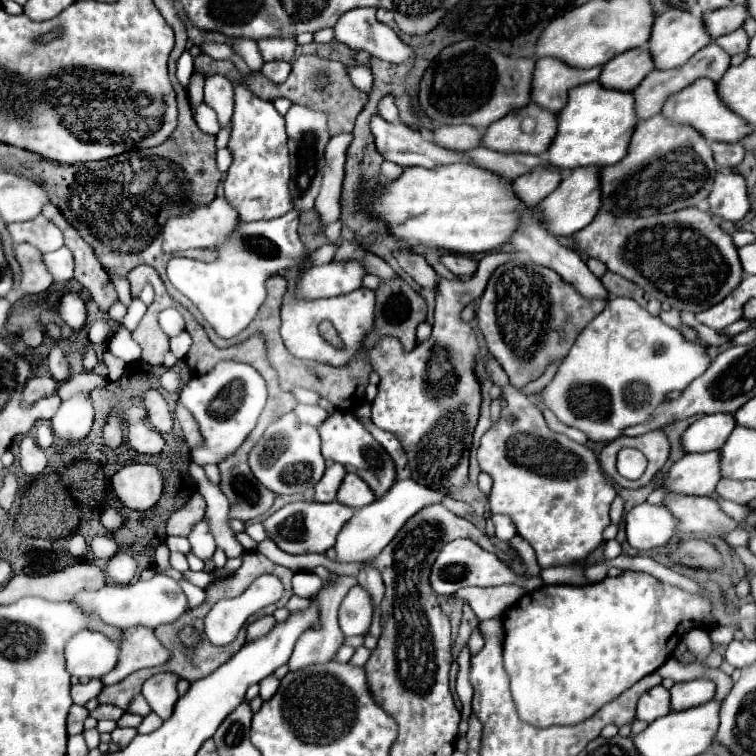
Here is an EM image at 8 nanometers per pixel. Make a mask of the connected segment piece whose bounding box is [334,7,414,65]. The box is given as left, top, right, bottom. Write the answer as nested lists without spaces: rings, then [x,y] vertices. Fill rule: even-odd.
[[[376,7],[346,11],[336,27],[336,39],[356,51],[366,51],[372,57],[400,65],[412,59],[414,51],[384,23],[376,21]]]

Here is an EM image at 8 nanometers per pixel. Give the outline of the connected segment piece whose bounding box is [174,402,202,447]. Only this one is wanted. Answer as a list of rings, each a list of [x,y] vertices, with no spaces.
[[[177,403],[174,411],[177,420],[180,423],[183,436],[189,447],[198,447],[198,443],[202,443],[202,435],[198,431],[198,425],[194,423],[191,413],[186,410],[180,403]]]

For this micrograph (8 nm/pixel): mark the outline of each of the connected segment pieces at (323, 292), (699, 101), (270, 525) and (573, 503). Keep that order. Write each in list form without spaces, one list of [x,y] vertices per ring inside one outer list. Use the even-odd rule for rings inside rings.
[[[350,259],[310,267],[304,269],[302,273],[304,275],[298,283],[298,297],[318,299],[318,297],[336,297],[360,289],[366,269],[362,267],[360,261]]]
[[[698,79],[692,83],[692,87],[686,87],[680,93],[672,95],[666,101],[662,113],[668,119],[674,119],[678,123],[690,123],[692,127],[698,127],[698,131],[702,131],[702,135],[706,135],[706,139],[710,139],[710,141],[736,143],[754,131],[754,127],[750,123],[746,123],[740,115],[736,115],[732,109],[728,109],[724,105],[724,101],[720,99],[720,95],[716,91],[716,83],[710,79]]]
[[[298,501],[298,503],[288,503],[276,513],[272,513],[264,521],[264,527],[268,531],[268,537],[274,539],[274,543],[286,553],[326,553],[330,547],[334,547],[336,535],[352,515],[354,515],[354,509],[338,501],[332,501],[332,503]]]
[[[486,357],[486,371],[490,375],[490,381],[502,389],[504,399],[508,403],[502,411],[500,421],[482,437],[478,449],[480,469],[494,479],[490,491],[490,509],[492,513],[504,513],[514,519],[518,535],[532,545],[532,549],[536,551],[538,565],[542,569],[554,565],[574,565],[586,559],[602,543],[602,531],[610,525],[608,509],[616,497],[616,491],[604,479],[592,449],[574,443],[566,435],[550,431],[538,407],[534,407],[534,403],[530,403],[530,399],[522,391],[510,385],[508,375],[492,357]]]

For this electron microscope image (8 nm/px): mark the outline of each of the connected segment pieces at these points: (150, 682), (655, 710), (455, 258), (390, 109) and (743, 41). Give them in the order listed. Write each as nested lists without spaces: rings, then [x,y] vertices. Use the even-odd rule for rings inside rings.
[[[158,673],[144,681],[144,697],[152,711],[162,719],[170,719],[174,705],[178,701],[178,685],[180,677],[176,673]]]
[[[656,685],[654,689],[646,691],[640,699],[638,699],[638,709],[636,709],[636,719],[648,721],[652,723],[658,717],[664,717],[672,713],[672,705],[670,705],[670,691],[664,689],[662,685]]]
[[[448,253],[448,255],[442,255],[440,261],[442,261],[456,277],[462,277],[464,273],[474,273],[474,259],[466,257],[466,255]]]
[[[386,95],[386,97],[380,99],[380,103],[378,103],[378,115],[384,117],[388,123],[396,123],[398,121],[398,111],[394,107],[392,95]]]
[[[738,29],[730,35],[722,35],[716,39],[716,43],[728,53],[728,55],[738,55],[738,53],[748,53],[748,35],[744,29]]]

